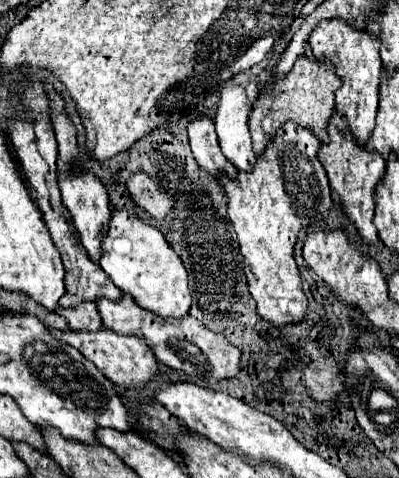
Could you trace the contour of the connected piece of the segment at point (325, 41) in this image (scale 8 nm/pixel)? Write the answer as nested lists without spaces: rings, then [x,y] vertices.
[[[333,17],[323,19],[309,35],[309,45],[313,49],[313,55],[321,59],[329,59],[337,75],[341,77],[343,85],[337,91],[335,109],[349,121],[349,127],[357,139],[357,143],[365,145],[367,137],[371,135],[371,129],[375,127],[375,115],[379,107],[379,81],[381,81],[381,57],[379,57],[379,39],[353,29],[347,21]]]

